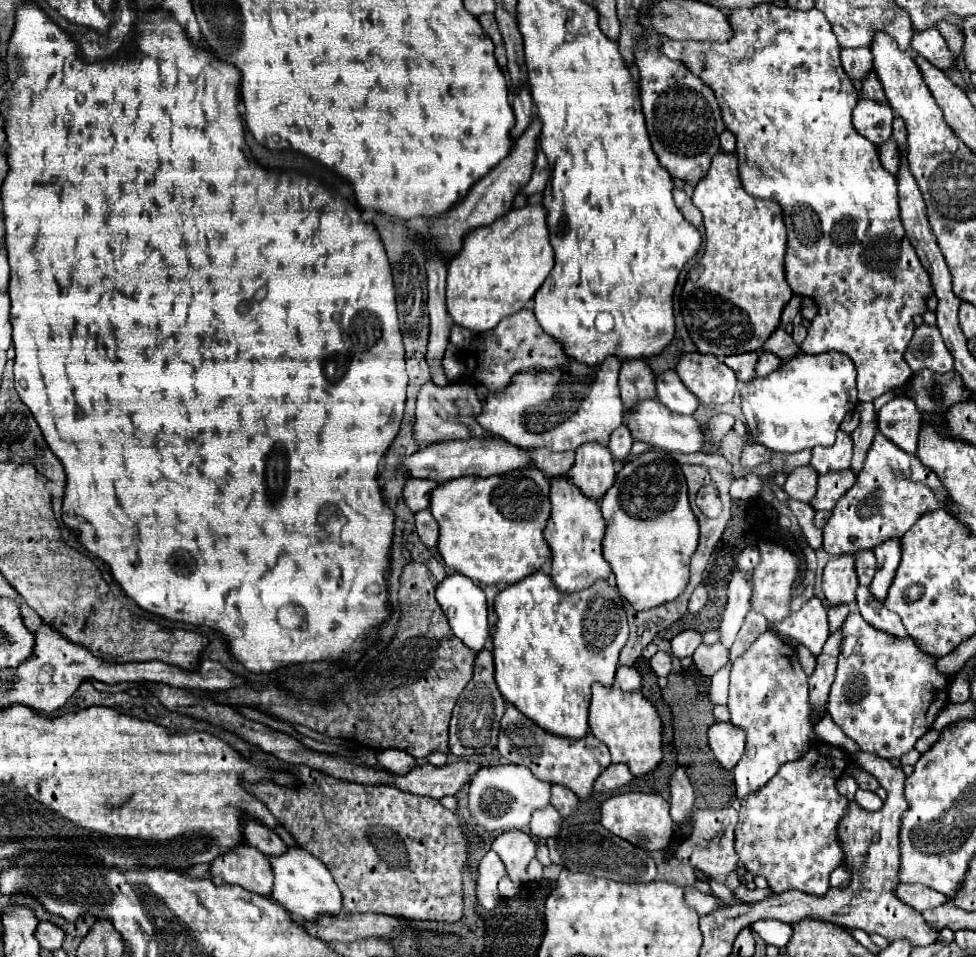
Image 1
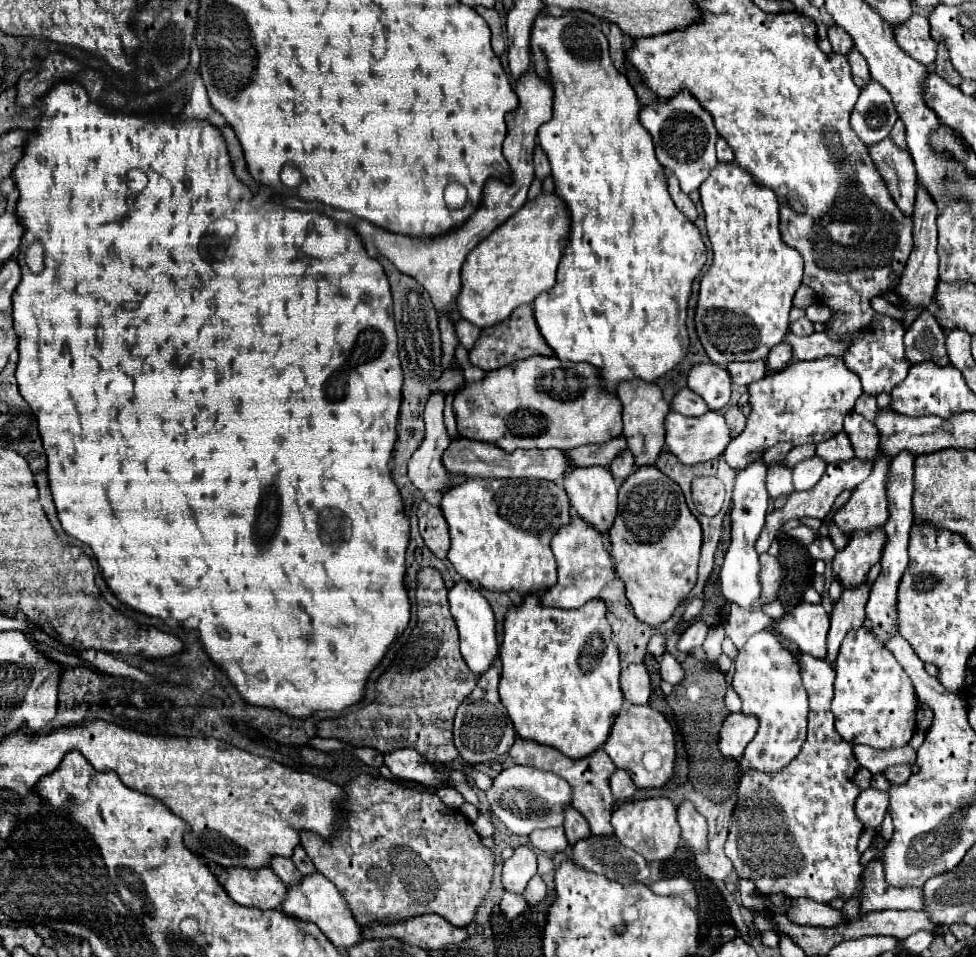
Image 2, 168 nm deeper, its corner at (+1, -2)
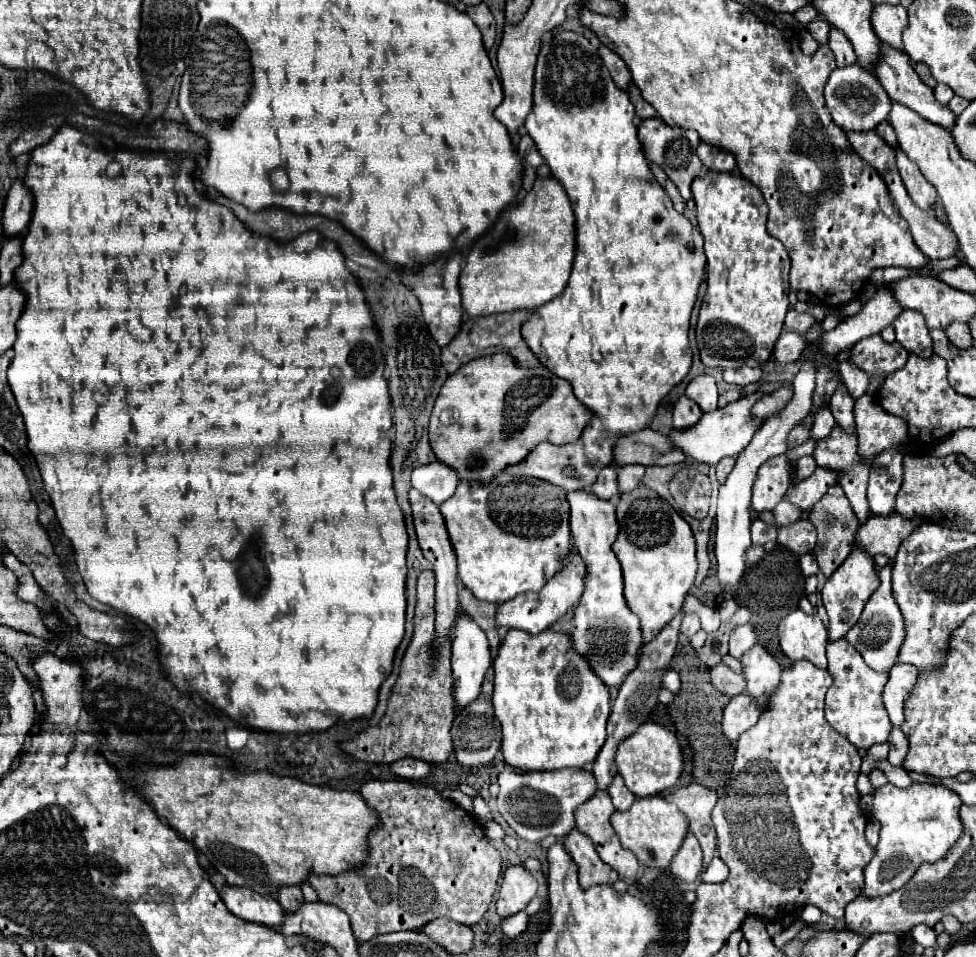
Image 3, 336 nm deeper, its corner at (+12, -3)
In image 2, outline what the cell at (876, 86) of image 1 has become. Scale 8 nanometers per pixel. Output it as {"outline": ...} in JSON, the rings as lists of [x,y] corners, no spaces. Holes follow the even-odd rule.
{"outline":[[[852,49],[848,55],[848,63],[852,67],[852,79],[858,87],[866,87],[870,81],[870,73],[868,73],[868,65],[866,59],[858,53],[858,49]]]}

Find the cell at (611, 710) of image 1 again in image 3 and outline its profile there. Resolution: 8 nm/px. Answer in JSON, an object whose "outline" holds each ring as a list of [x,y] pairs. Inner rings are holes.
{"outline":[[[645,722],[643,726],[639,726],[639,730],[631,738],[619,744],[615,762],[617,762],[619,774],[625,780],[625,786],[639,798],[655,796],[671,788],[683,772],[683,752],[681,752],[677,736],[655,722]]]}

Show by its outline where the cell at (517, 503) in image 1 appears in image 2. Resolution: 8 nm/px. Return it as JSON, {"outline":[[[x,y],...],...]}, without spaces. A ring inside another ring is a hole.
{"outline":[[[466,479],[442,495],[440,509],[450,527],[448,561],[466,581],[478,581],[490,591],[516,589],[522,595],[544,591],[556,583],[550,539],[570,521],[570,499],[556,483],[544,479]]]}

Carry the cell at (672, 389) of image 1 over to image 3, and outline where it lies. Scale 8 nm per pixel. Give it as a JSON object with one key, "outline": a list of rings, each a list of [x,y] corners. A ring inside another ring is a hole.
{"outline":[[[681,396],[673,408],[673,426],[677,430],[683,430],[683,428],[687,430],[695,426],[695,422],[699,422],[699,416],[701,416],[701,408],[693,400]]]}

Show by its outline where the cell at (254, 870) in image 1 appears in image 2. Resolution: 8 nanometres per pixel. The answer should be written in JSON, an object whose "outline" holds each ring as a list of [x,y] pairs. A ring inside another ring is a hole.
{"outline":[[[230,867],[224,889],[238,905],[256,909],[278,909],[286,893],[286,885],[274,877],[270,867]]]}

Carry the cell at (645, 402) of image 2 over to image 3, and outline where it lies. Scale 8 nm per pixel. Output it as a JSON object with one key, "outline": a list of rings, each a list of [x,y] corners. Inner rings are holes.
{"outline":[[[621,466],[619,468],[619,476],[617,476],[617,480],[619,480],[619,494],[635,490],[641,484],[643,474],[645,474],[643,466]]]}

